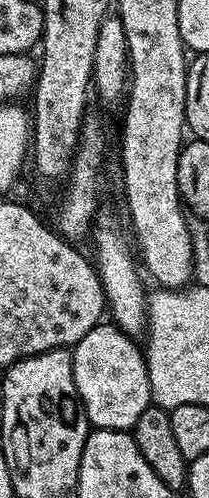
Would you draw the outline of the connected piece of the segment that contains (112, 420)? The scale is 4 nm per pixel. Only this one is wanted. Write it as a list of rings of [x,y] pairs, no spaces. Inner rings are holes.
[[[100,321],[71,351],[73,381],[92,428],[130,432],[137,417],[152,406],[147,360],[136,345],[136,340],[119,330],[115,323]]]

